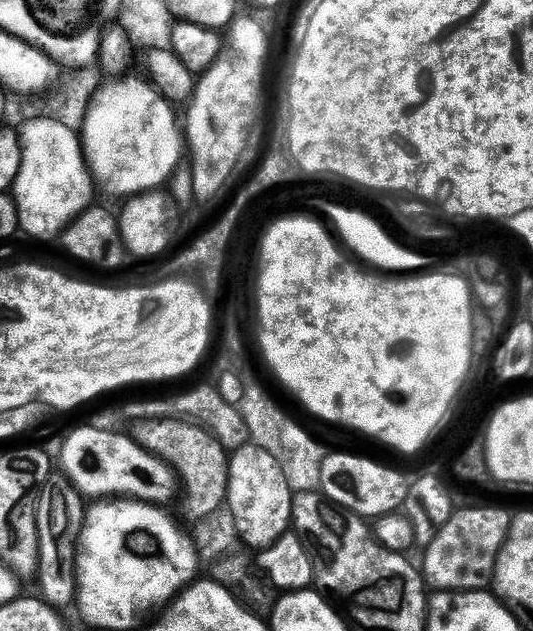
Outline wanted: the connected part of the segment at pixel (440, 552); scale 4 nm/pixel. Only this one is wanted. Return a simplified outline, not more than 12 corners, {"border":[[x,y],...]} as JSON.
{"border":[[499,507],[456,510],[426,544],[432,588],[481,591],[511,528]]}

